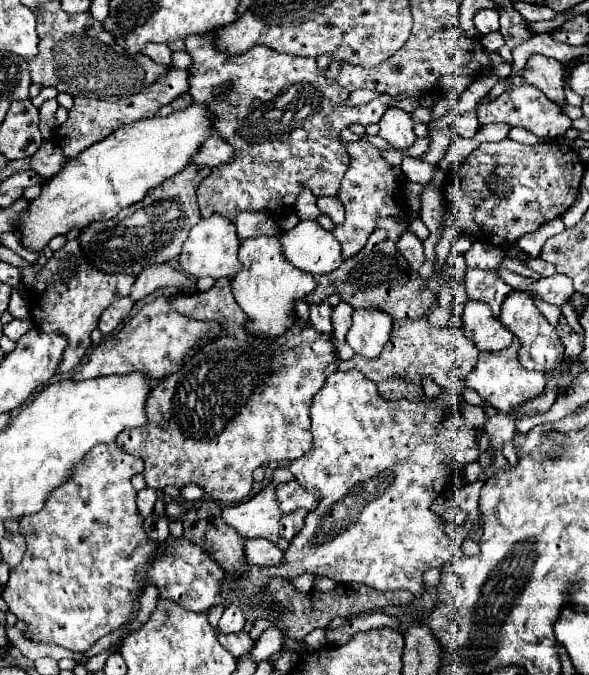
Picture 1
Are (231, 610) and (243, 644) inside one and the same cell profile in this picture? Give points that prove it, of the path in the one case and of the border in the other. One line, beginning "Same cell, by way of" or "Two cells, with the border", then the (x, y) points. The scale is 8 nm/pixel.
Two cells, with the border (218, 633), (232, 634), (243, 630)

